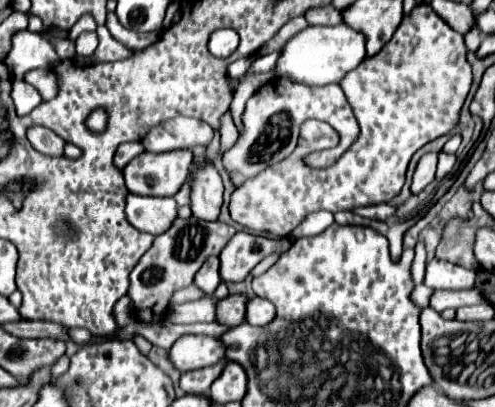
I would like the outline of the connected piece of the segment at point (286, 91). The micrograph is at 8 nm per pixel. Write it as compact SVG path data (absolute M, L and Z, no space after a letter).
M275 78L261 86L247 102L243 124L245 132L239 136L237 144L223 154L223 164L227 172L231 172L231 180L235 186L245 182L247 178L253 178L261 170L265 170L271 164L281 162L287 158L299 138L301 120L325 120L329 126L333 126L341 138L341 142L333 148L333 160L341 156L353 144L353 140L359 134L357 120L353 116L353 110L341 90L341 86L305 86L301 82L293 82L289 78Z

